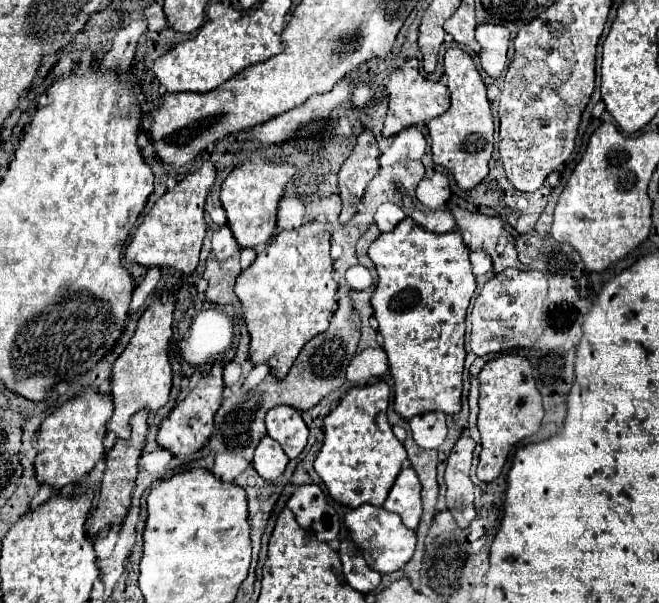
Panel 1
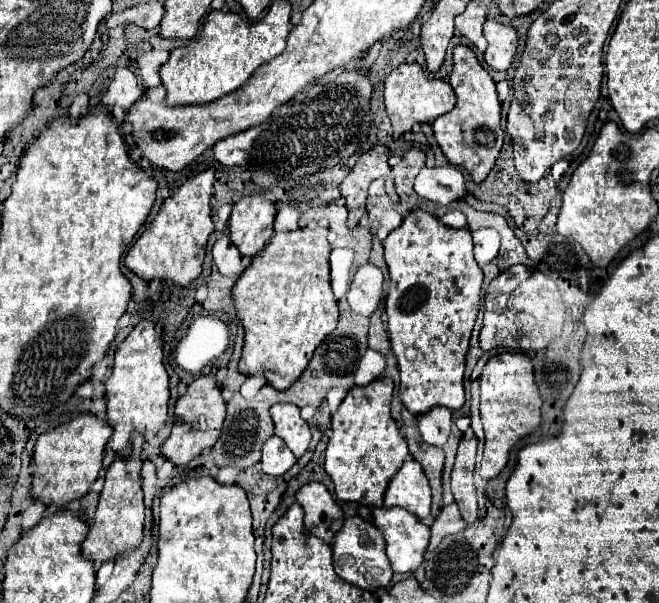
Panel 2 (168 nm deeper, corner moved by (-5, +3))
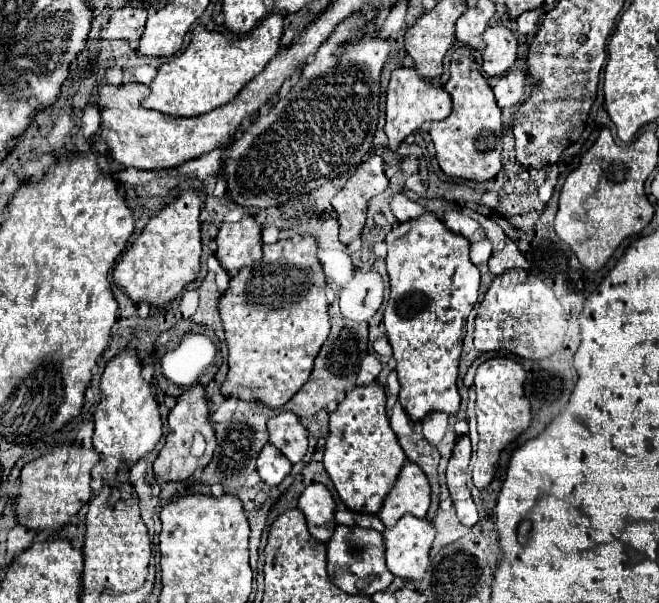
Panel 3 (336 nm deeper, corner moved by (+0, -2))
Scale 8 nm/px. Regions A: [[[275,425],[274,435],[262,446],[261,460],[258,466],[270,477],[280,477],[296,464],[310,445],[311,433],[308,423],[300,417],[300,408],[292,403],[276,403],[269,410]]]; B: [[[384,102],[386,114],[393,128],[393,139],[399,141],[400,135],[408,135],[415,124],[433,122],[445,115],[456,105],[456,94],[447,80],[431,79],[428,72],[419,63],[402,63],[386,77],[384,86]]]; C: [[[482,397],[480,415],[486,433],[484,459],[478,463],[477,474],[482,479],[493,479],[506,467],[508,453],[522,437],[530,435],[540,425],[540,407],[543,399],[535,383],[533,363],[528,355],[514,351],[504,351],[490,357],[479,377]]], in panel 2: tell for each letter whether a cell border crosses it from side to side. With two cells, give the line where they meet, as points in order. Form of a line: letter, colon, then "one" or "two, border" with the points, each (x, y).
A: two, border (275, 433), (286, 445), (297, 457)
B: one
C: one

